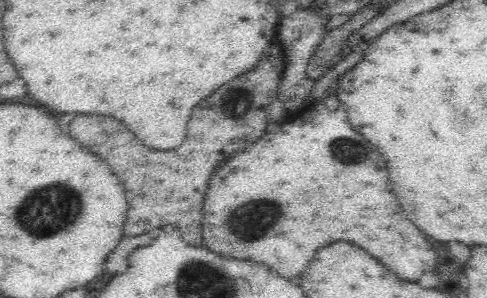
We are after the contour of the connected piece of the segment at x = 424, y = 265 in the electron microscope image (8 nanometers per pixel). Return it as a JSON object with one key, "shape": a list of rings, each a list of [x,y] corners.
{"shape":[[[336,96],[319,97],[304,116],[298,116],[294,122],[280,124],[276,132],[270,132],[246,150],[232,154],[228,162],[212,174],[210,188],[204,198],[202,220],[204,224],[214,226],[211,230],[213,235],[217,233],[228,244],[258,238],[258,242],[250,246],[250,258],[266,264],[284,278],[298,276],[306,270],[314,252],[330,244],[330,238],[350,238],[352,244],[378,258],[398,278],[410,282],[418,280],[424,272],[432,272],[436,264],[436,252],[428,244],[428,238],[424,238],[424,234],[406,220],[404,212],[396,204],[384,158],[348,124],[346,108]]]}

